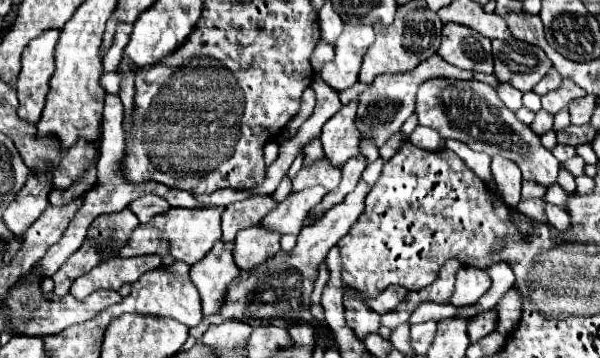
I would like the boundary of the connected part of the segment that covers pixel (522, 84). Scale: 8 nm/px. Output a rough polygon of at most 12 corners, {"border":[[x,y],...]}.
{"border":[[492,41],[494,75],[526,93],[552,69],[526,41]]}

